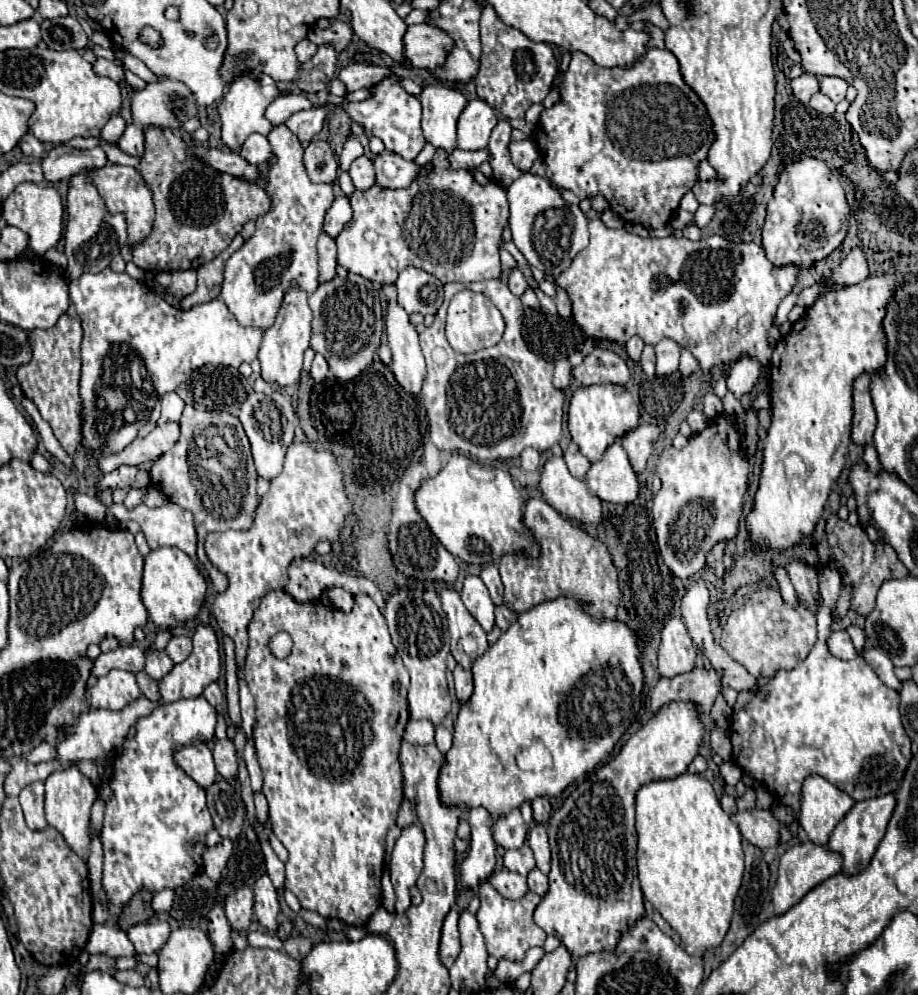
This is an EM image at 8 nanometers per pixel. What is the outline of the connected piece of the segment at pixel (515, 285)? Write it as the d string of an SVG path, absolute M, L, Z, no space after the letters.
M512 269L512 271L510 271L510 279L508 279L508 287L510 287L510 291L512 291L516 297L520 297L520 295L528 289L528 281L524 279L524 275L522 275L518 269Z

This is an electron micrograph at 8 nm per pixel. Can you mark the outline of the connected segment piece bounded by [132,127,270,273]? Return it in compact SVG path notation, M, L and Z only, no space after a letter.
M148 127L142 177L152 189L156 223L150 237L134 247L134 263L150 273L198 269L222 253L248 219L270 209L270 199L258 183L244 183L228 173L218 173L198 159L186 155L186 143L170 129Z

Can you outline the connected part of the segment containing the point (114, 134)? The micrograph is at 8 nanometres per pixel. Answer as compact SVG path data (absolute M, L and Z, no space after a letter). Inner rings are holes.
M114 115L114 117L104 125L104 129L102 129L100 135L102 135L102 139L118 145L118 141L120 141L120 137L122 137L122 133L124 133L124 127L126 127L124 119L122 119L120 115Z

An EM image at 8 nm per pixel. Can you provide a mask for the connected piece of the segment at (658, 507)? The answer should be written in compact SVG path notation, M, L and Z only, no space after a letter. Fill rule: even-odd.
M714 417L702 433L692 435L688 439L688 445L684 449L676 449L670 445L662 451L658 459L656 475L662 481L662 489L654 495L652 505L654 529L664 563L682 581L694 577L700 569L706 567L706 555L716 543L734 541L738 533L738 523L744 507L744 493L748 489L748 475L750 475L750 463L746 457L742 457L740 439L742 437L736 425L732 425L726 417Z

